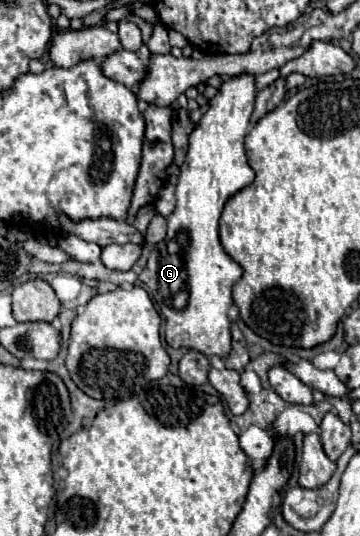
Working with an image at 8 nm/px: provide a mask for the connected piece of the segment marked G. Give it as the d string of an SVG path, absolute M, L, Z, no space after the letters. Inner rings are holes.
M240 74L220 86L216 98L210 100L208 112L198 122L198 128L190 134L190 148L184 164L180 166L180 180L176 186L176 208L168 222L166 238L150 252L146 268L140 272L140 282L152 294L156 308L160 308L166 318L166 342L172 348L190 348L208 358L220 356L226 358L232 350L230 318L228 310L232 306L232 286L244 274L242 266L234 262L222 248L218 234L218 220L224 210L224 204L238 194L242 188L254 182L254 170L250 168L244 152L244 136L250 128L250 114L254 108L256 88L252 74Z

